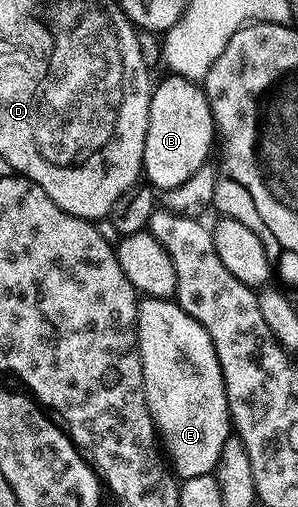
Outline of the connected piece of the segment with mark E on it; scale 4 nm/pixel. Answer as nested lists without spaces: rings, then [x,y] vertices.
[[[143,298],[138,304],[138,352],[142,358],[146,404],[169,466],[179,480],[211,474],[218,466],[224,441],[232,434],[232,420],[226,382],[206,327],[184,313],[174,299]]]

